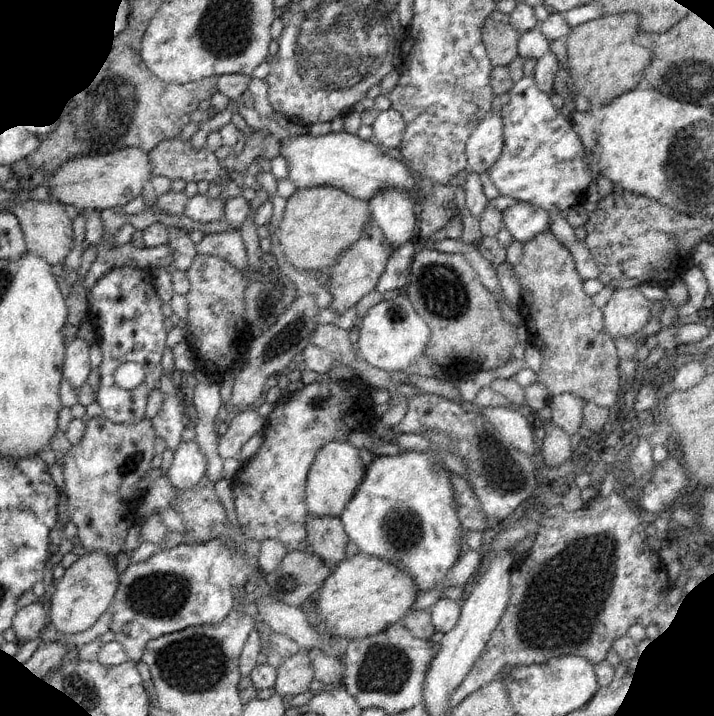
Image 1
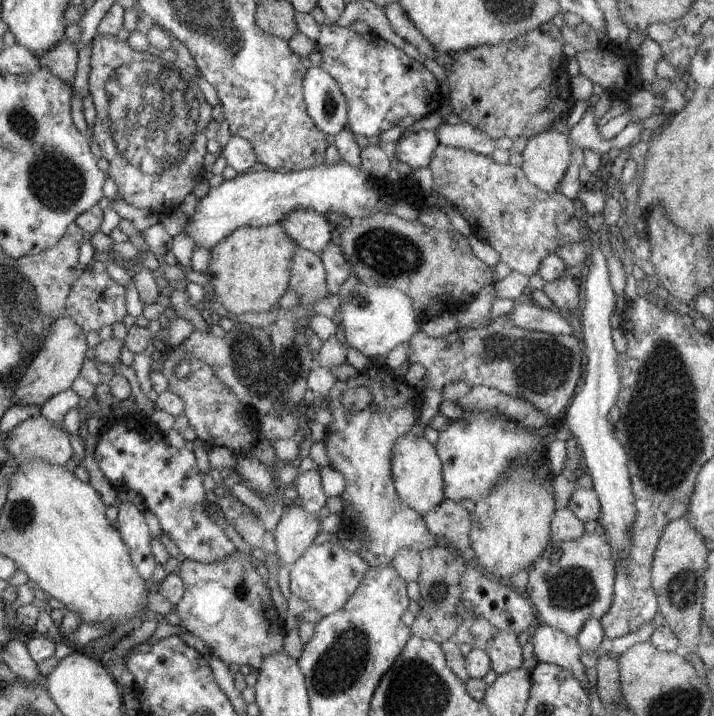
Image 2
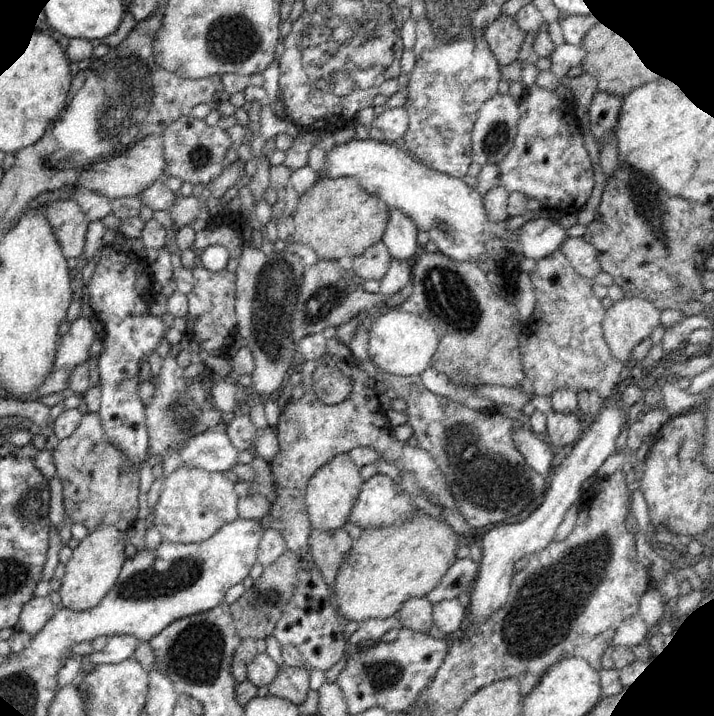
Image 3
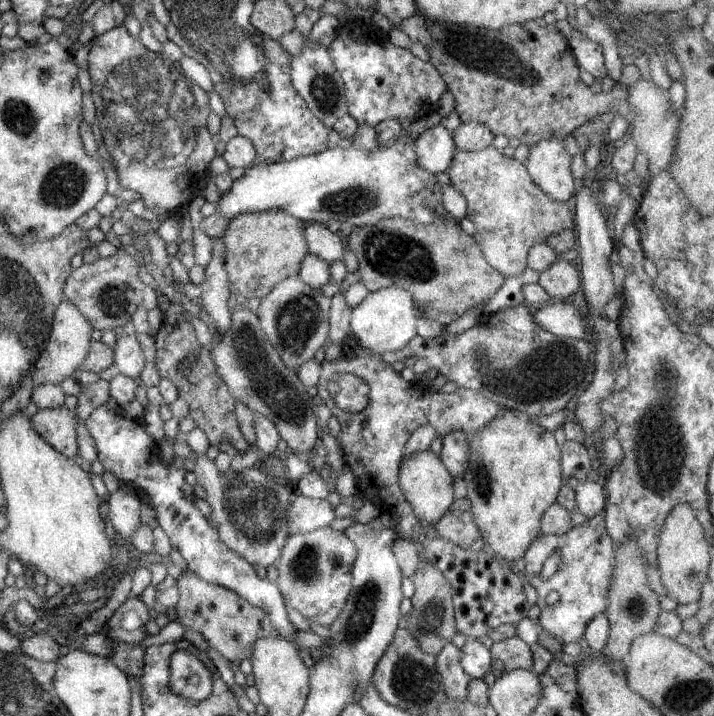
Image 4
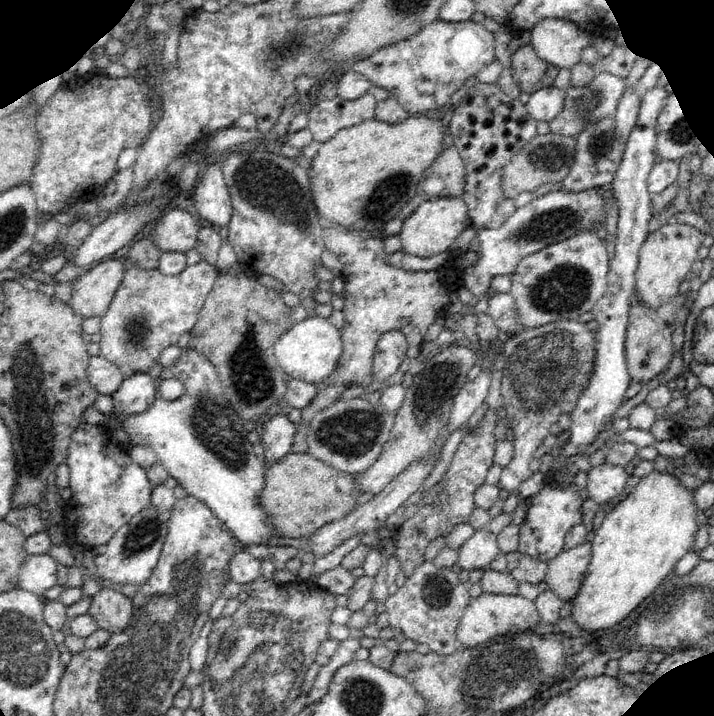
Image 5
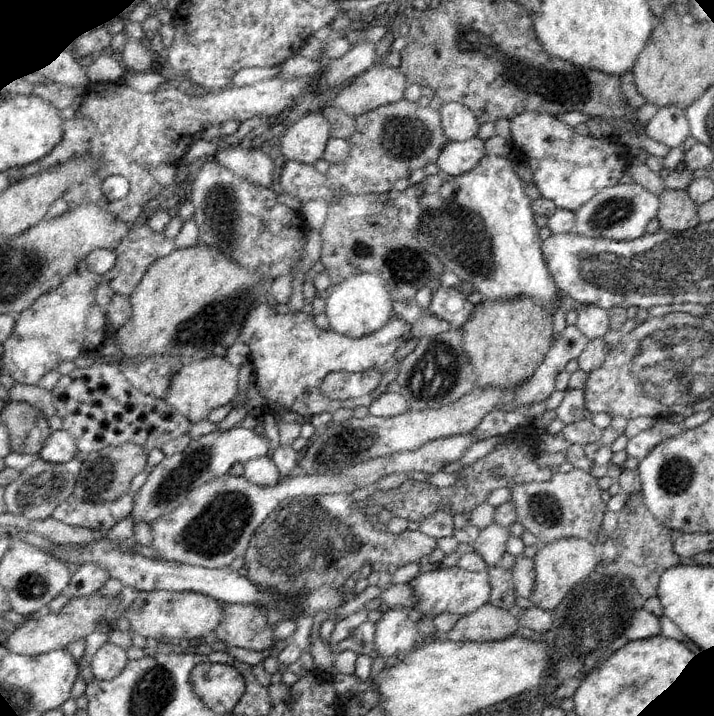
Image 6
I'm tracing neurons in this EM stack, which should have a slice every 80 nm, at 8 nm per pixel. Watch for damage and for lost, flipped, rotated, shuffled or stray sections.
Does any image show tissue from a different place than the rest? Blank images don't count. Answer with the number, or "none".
none

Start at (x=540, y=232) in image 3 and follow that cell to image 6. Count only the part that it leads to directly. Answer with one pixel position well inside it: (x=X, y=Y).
(x=455, y=158)

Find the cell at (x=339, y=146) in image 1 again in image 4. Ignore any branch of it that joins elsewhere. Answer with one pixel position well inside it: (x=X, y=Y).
(x=348, y=185)

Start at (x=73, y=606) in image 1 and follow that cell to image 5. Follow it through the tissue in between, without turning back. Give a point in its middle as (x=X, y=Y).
(x=667, y=254)

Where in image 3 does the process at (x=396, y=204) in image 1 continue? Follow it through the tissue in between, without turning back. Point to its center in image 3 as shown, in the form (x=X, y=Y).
(x=401, y=236)

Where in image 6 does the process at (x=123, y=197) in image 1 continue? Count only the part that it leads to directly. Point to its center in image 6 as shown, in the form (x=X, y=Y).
(x=560, y=565)

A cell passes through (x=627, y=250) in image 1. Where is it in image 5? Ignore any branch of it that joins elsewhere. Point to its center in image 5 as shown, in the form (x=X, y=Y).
(x=30, y=368)

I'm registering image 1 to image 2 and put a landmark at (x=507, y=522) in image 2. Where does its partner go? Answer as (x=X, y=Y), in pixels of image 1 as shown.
(x=376, y=579)

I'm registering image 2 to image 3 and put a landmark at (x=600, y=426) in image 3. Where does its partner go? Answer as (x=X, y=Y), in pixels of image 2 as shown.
(x=590, y=260)

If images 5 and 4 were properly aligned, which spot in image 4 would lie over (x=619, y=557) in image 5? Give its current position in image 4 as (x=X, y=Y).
(x=50, y=476)

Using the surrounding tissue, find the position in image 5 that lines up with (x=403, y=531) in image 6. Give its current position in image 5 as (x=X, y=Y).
(x=504, y=461)

